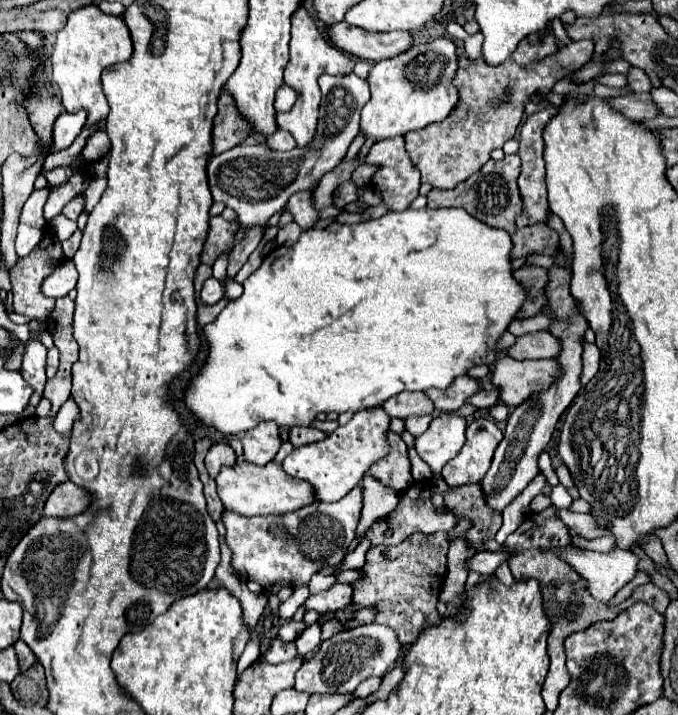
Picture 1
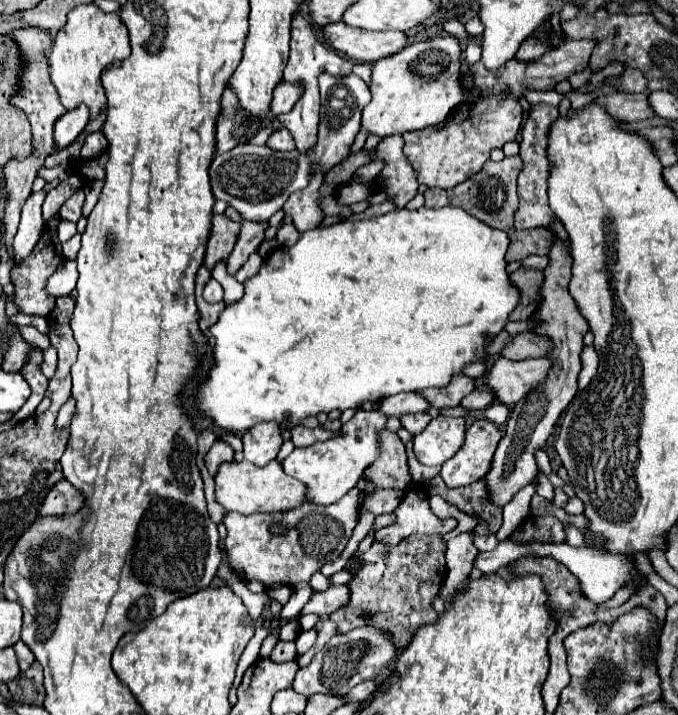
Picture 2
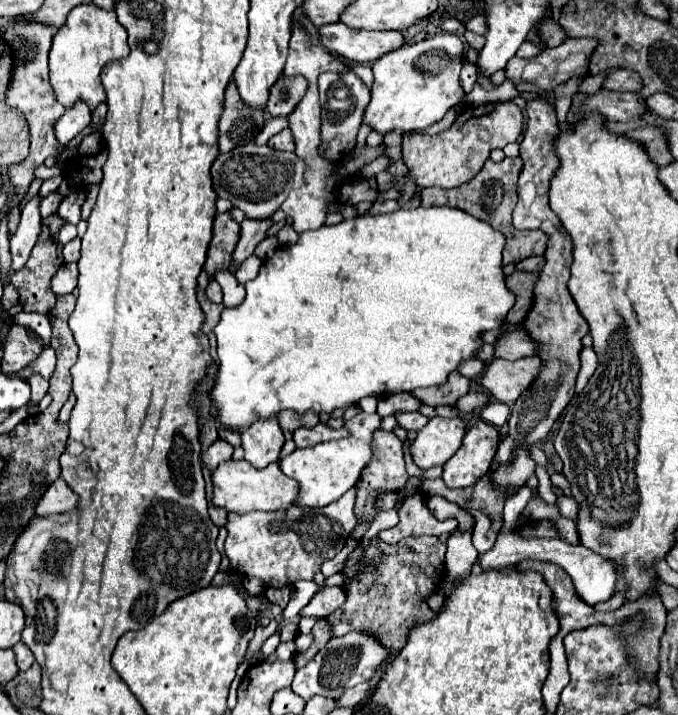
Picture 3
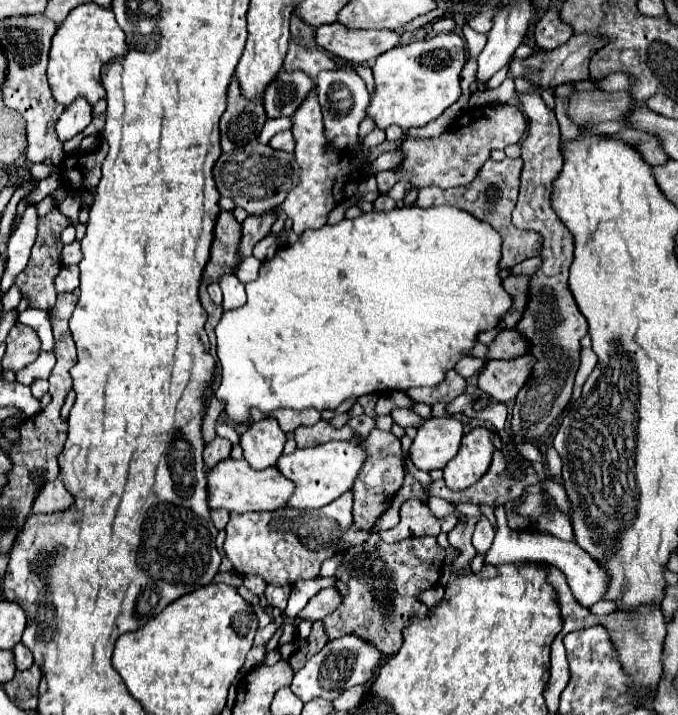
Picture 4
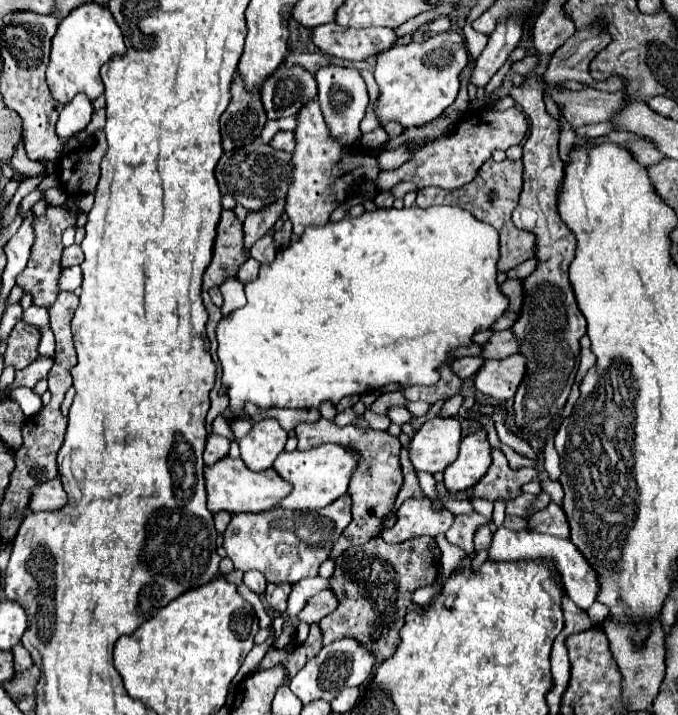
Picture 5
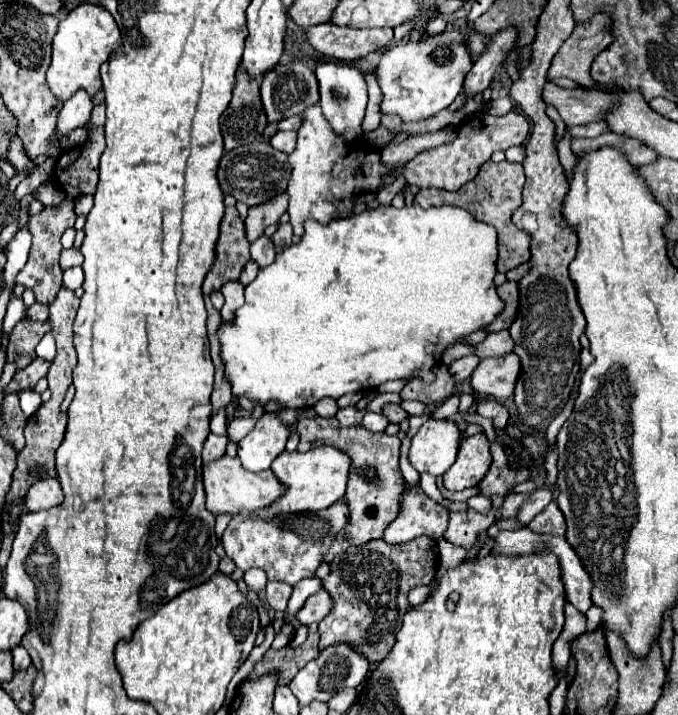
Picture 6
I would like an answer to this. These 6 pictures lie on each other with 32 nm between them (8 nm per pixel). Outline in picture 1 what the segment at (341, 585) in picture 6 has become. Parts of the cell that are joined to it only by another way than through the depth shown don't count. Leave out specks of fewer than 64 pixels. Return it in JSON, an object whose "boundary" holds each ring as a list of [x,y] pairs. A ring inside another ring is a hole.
{"boundary":[[[412,534],[398,546],[372,546],[366,552],[366,564],[362,568],[362,576],[352,582],[352,606],[342,608],[334,614],[334,620],[342,624],[344,630],[360,626],[354,618],[360,608],[376,610],[376,624],[390,626],[402,646],[412,644],[420,630],[426,626],[434,626],[440,622],[440,614],[436,612],[436,598],[442,588],[442,574],[446,574],[446,552],[448,552],[448,536],[426,536]]]}

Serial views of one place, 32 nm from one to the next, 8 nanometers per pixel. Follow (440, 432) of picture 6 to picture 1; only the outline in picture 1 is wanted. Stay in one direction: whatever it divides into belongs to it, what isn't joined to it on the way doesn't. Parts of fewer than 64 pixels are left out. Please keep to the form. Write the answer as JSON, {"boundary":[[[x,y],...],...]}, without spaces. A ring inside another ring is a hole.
{"boundary":[[[440,414],[434,418],[424,434],[416,438],[418,456],[434,470],[434,476],[440,478],[442,466],[452,460],[464,446],[466,420],[462,416]]]}

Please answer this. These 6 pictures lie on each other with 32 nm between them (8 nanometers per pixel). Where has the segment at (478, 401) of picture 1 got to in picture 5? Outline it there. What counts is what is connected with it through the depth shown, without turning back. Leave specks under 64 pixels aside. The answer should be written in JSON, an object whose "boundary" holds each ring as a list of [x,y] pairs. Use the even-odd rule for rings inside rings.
{"boundary":[[[456,394],[452,400],[446,400],[444,402],[444,406],[440,408],[440,416],[442,418],[452,418],[452,416],[456,416],[456,412],[458,412],[458,408],[462,406],[462,394]]]}

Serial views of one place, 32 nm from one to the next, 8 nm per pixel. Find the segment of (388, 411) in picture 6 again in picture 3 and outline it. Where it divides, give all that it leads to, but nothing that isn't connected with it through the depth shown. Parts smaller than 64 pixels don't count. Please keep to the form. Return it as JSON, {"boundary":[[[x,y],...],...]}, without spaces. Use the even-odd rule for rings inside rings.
{"boundary":[[[398,412],[394,416],[396,416],[398,426],[402,426],[406,430],[420,430],[428,422],[428,418],[422,416],[420,412]]]}

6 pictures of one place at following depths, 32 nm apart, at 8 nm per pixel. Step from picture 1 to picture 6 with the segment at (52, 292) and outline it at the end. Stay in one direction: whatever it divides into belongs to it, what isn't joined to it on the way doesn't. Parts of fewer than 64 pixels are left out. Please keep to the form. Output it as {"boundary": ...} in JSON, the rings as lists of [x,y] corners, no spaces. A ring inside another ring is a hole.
{"boundary":[[[74,266],[70,270],[64,272],[64,286],[70,288],[70,290],[76,290],[80,288],[84,282],[84,274],[82,274],[82,268],[80,266]]]}

